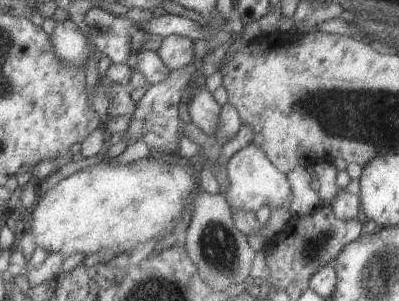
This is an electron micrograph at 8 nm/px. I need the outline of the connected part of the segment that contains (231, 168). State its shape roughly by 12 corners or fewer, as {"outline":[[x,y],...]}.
{"outline":[[256,144],[225,168],[232,211],[289,207],[287,174]]}

